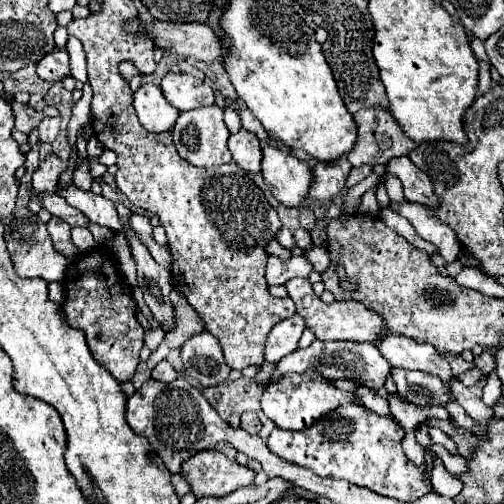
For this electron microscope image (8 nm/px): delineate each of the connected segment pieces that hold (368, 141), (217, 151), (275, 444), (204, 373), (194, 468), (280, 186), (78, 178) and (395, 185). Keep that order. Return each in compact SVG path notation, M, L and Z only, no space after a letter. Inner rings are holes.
M358 110L354 114L358 138L354 148L346 154L352 166L386 164L396 156L408 156L416 142L410 140L398 122L386 110Z
M216 104L208 106L208 108L194 108L188 112L180 112L176 126L172 130L174 136L174 146L178 150L178 154L188 160L192 166L198 168L212 168L212 166L220 166L232 160L230 150L226 146L228 142L228 128L224 124L224 110Z
M348 402L324 414L314 426L290 432L282 428L274 428L268 438L268 448L302 468L310 468L318 476L342 478L350 484L370 488L372 492L388 498L396 498L400 502L414 502L432 492L430 480L424 476L424 464L414 466L402 450L402 438L406 430L392 416L380 416L358 402Z
M200 332L188 338L180 350L186 374L198 380L202 386L218 386L228 376L228 366L220 344L212 334Z
M204 450L188 458L182 464L182 476L196 498L222 498L232 490L254 484L254 472L250 468L228 460L216 450Z
M264 140L260 142L260 146L262 146L262 178L270 192L274 194L274 198L284 206L304 206L308 190L312 186L312 170L308 168L308 164L300 162L296 156L282 148L270 146Z
M84 160L84 164L74 172L74 184L80 190L90 190L90 186L92 186L92 176L88 174L88 166L90 166L90 162Z
M384 174L384 180L386 180L386 190L388 190L388 196L392 202L402 202L404 200L404 194L402 194L402 184L400 180L394 176L394 174Z

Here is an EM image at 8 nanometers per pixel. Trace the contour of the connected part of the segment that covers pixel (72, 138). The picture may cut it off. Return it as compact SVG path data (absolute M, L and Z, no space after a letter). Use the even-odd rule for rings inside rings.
M86 82L83 86L83 96L75 104L72 117L67 127L67 137L70 147L72 147L77 139L77 132L79 128L85 124L91 122L91 100L93 96L92 88L89 82Z

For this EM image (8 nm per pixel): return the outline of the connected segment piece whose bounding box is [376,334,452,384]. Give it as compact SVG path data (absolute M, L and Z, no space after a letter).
M384 334L376 346L380 354L390 362L390 366L436 374L450 384L452 370L448 362L432 346L394 334Z

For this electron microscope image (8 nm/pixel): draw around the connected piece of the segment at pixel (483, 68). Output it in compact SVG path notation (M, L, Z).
M478 60L478 64L480 64L480 82L478 82L478 92L484 94L486 88L490 88L490 84L492 84L492 80L490 80L490 64L488 64L488 62L482 62L482 60Z

